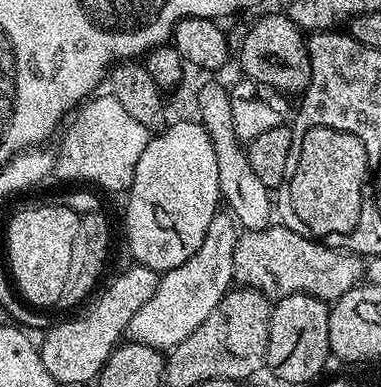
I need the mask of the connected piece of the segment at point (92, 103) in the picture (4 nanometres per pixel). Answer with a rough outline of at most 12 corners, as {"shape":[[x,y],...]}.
{"shape":[[117,97],[80,108],[54,175],[127,192],[150,131]]}

